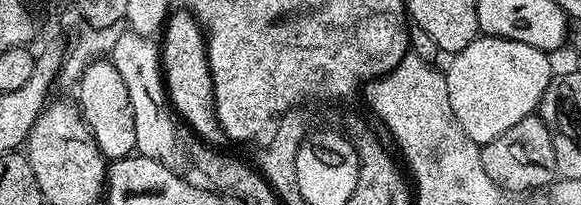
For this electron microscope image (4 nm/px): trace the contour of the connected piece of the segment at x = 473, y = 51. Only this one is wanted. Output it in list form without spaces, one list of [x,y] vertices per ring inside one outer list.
[[[479,35],[464,51],[453,54],[450,70],[445,70],[452,111],[465,135],[478,146],[504,135],[520,119],[531,116],[542,101],[552,70],[551,54],[503,37]]]

